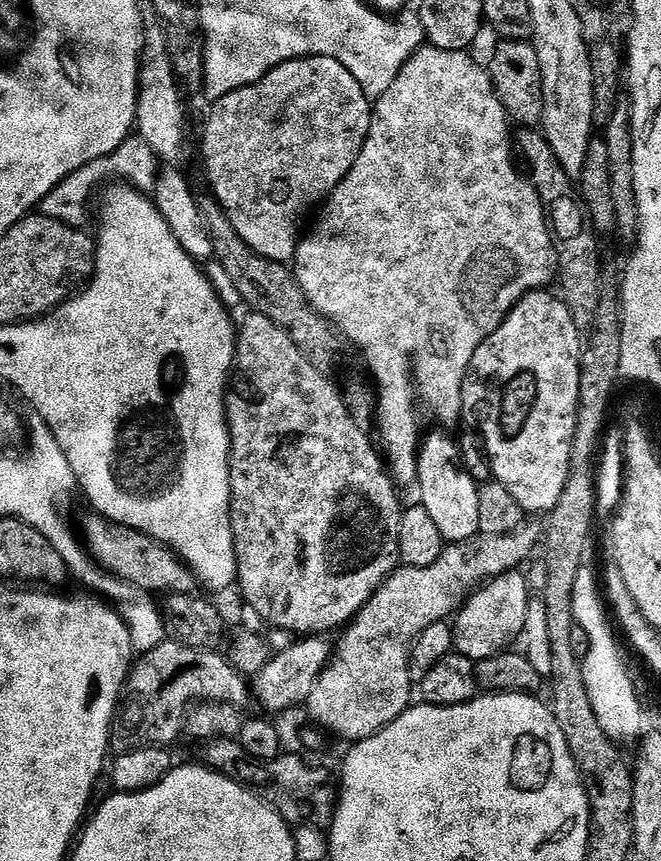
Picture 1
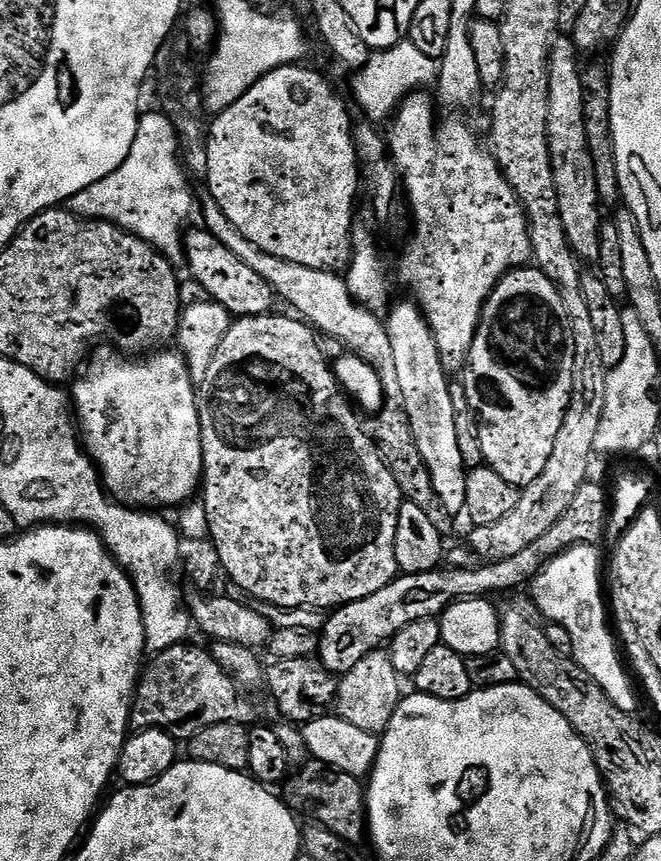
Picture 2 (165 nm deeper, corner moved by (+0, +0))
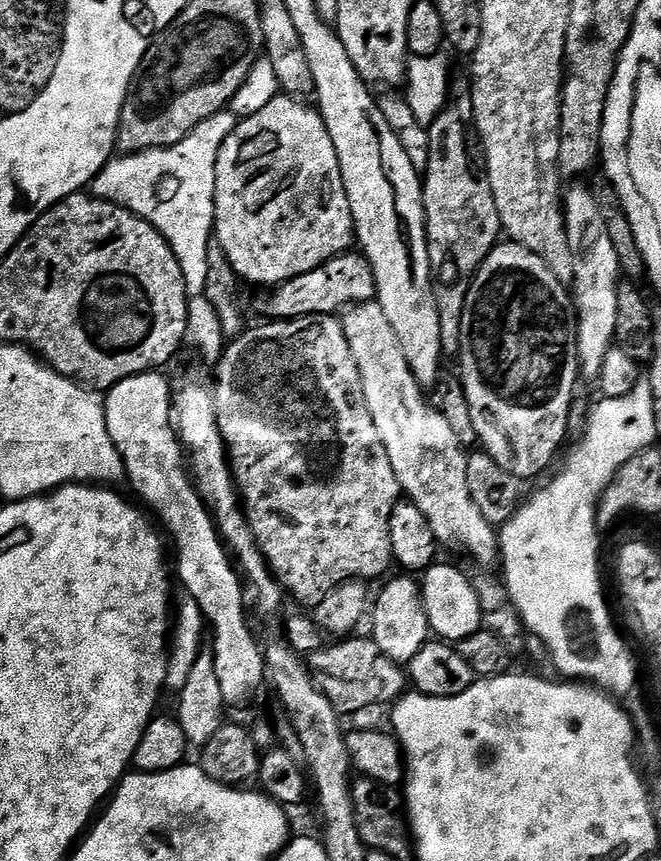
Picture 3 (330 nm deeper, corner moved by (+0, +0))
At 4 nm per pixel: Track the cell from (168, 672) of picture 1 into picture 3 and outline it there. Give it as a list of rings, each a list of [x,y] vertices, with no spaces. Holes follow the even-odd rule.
[[[341,639],[339,642],[331,643],[334,645],[325,646],[307,657],[308,671],[312,673],[317,688],[322,694],[326,694],[326,698],[330,698],[336,711],[341,714],[364,712],[375,704],[395,705],[406,692],[405,669],[390,658],[386,658],[386,654],[378,650],[375,640],[356,639]]]

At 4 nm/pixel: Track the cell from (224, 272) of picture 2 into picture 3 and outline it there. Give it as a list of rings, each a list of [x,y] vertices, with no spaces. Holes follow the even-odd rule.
[[[349,250],[343,256],[336,256],[333,260],[327,260],[322,266],[310,270],[293,280],[287,280],[285,284],[279,285],[275,289],[273,296],[268,296],[260,304],[260,312],[269,321],[277,320],[297,320],[303,316],[326,316],[339,313],[349,306],[366,304],[375,301],[376,283],[374,282],[374,272],[370,262],[356,250]]]

